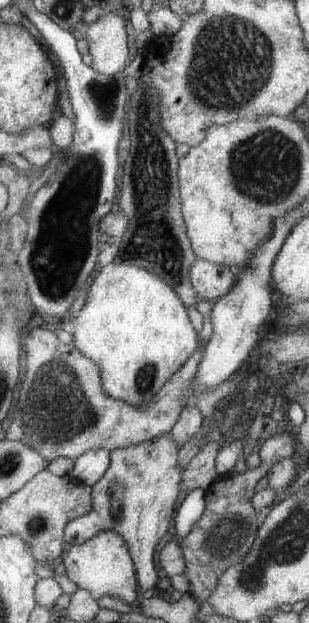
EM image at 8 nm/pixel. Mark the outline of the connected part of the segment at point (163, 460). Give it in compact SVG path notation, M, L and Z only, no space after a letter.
M168 432L138 445L114 449L110 453L108 469L91 486L90 511L68 521L62 533L66 549L80 544L85 537L98 531L120 534L133 562L138 595L150 590L157 583L154 548L167 533L174 505L178 504L181 497L178 483L183 469L176 461L178 449Z

